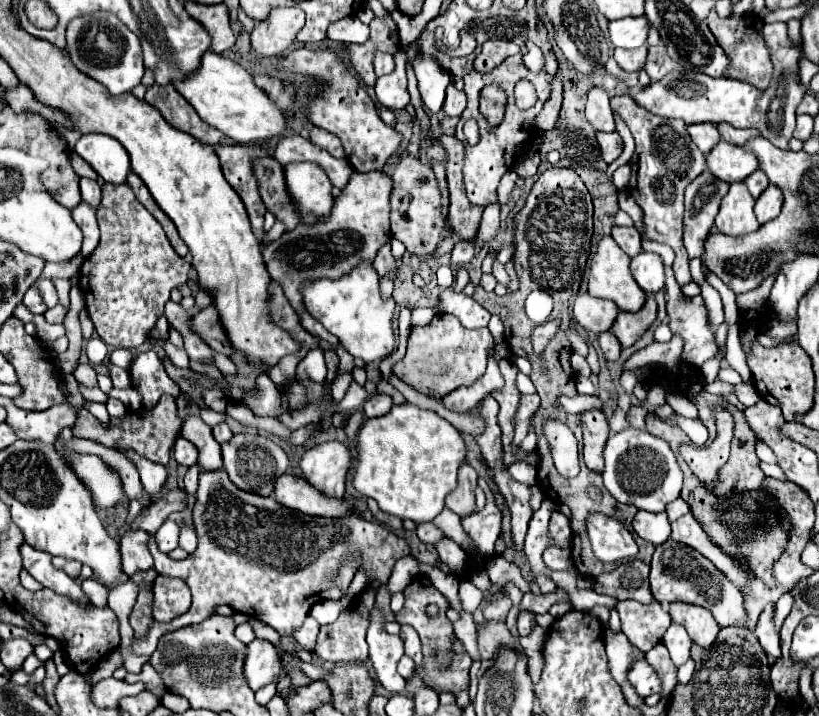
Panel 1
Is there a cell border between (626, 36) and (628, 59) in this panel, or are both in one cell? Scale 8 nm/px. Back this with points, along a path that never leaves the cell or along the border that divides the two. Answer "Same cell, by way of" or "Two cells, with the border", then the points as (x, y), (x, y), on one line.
Two cells, with the border (612, 48), (620, 47), (625, 49), (636, 49), (647, 45)

